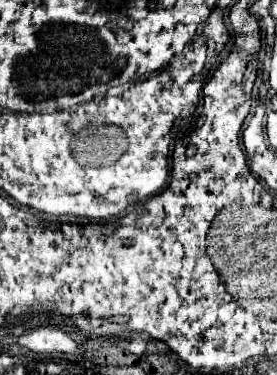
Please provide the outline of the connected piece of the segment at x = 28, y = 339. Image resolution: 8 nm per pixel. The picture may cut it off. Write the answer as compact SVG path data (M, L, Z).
M38 327L16 339L18 345L36 353L76 353L78 345L58 327Z

